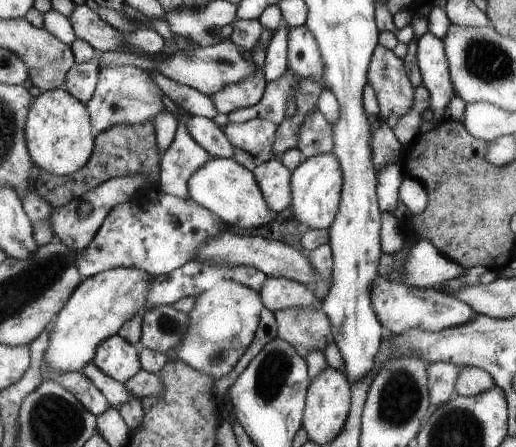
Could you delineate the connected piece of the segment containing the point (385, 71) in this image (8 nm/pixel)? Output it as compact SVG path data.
M377 46L367 70L367 84L373 86L381 110L381 120L395 126L413 104L413 84L407 78L401 58L383 46Z

